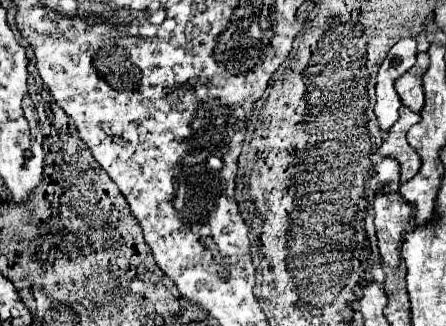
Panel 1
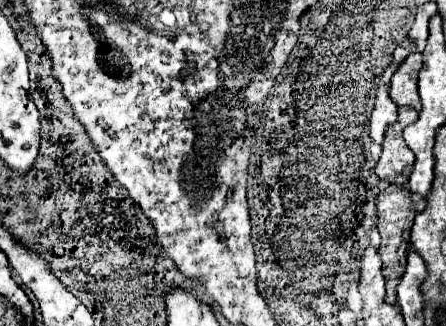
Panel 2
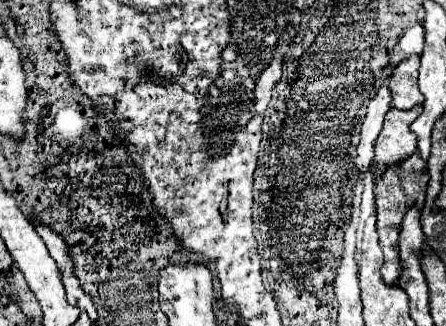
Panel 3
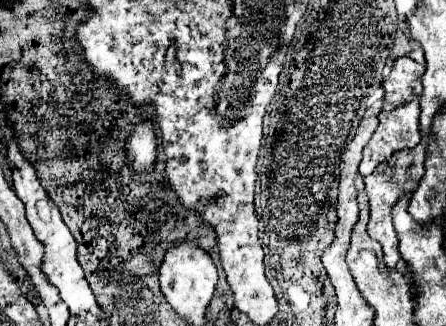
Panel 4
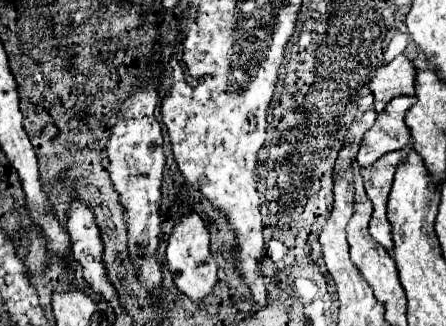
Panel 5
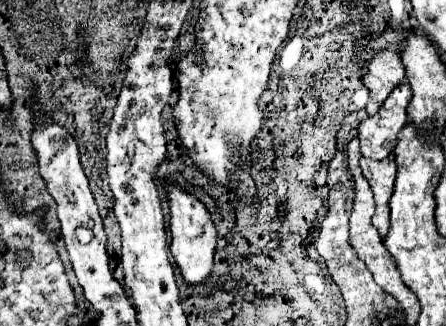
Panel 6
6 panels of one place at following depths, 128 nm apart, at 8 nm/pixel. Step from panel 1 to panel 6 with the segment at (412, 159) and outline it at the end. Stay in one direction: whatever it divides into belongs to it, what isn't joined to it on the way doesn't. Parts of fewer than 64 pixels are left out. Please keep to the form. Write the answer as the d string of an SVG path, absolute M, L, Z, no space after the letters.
M402 84L386 98L378 114L360 122L358 140L364 158L382 160L396 148L398 132L406 124L406 106L410 100L412 90L408 84Z

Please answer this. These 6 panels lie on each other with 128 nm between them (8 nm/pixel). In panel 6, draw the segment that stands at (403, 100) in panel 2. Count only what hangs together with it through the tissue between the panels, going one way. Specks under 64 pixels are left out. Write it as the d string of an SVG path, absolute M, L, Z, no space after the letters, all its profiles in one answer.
M392 50L378 52L368 64L368 74L362 76L362 82L370 90L366 112L372 116L384 104L386 96L406 82L406 68L400 62L400 54Z

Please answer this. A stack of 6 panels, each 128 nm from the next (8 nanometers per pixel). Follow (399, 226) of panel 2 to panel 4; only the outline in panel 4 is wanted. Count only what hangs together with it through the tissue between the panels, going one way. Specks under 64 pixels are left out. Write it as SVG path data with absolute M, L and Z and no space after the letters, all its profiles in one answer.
M422 140L414 150L400 150L392 155L390 160L376 166L376 170L364 178L368 198L370 198L370 222L368 222L368 234L376 242L382 244L384 250L384 262L388 268L396 268L400 254L398 254L398 234L392 224L392 206L402 196L414 192L414 188L420 184L420 178L424 176L424 162L426 162L426 140Z

